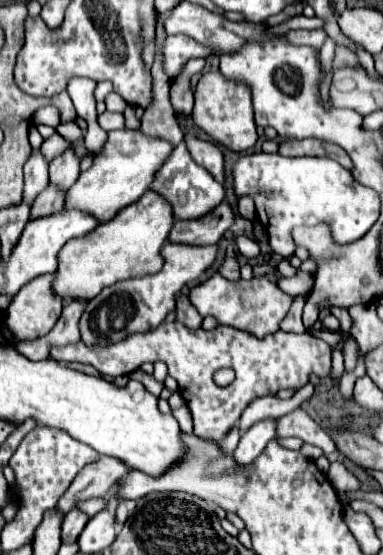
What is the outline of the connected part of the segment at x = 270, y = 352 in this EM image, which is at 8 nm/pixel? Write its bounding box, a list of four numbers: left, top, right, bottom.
[51,322,331,442]

